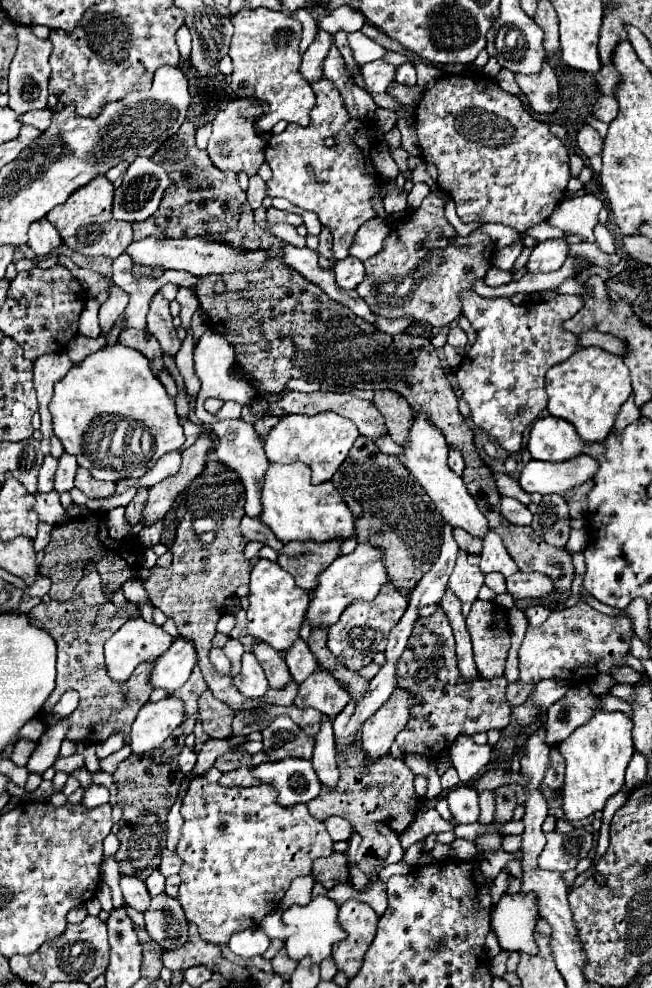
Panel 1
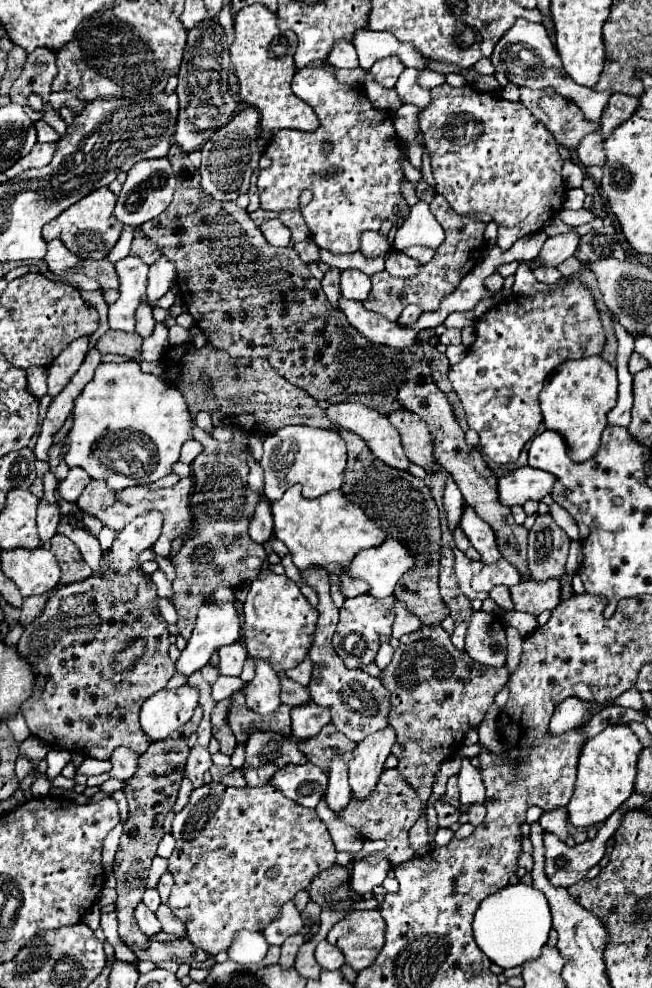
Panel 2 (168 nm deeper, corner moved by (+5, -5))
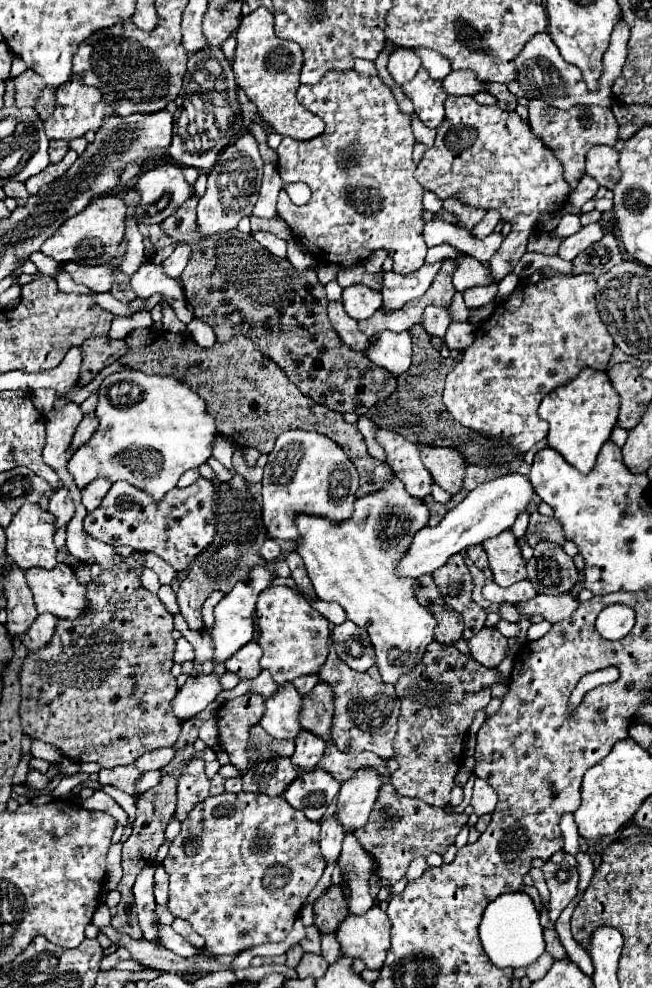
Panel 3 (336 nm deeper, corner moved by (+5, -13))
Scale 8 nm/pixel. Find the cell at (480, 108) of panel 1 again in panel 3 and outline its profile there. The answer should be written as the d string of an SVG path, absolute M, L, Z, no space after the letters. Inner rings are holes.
M448 97L446 117L436 127L436 141L424 153L416 169L420 185L440 199L458 197L464 205L494 209L502 221L512 225L512 231L502 241L496 257L490 259L490 271L494 279L502 279L526 253L528 239L544 215L560 213L570 185L562 177L562 163L554 157L542 139L534 137L530 123L516 111L502 111L496 105L480 105L472 97Z

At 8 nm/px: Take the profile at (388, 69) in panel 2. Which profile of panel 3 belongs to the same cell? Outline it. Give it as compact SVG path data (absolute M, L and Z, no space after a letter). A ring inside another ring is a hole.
M398 49L388 59L388 71L398 85L410 81L420 69L420 59L410 49Z

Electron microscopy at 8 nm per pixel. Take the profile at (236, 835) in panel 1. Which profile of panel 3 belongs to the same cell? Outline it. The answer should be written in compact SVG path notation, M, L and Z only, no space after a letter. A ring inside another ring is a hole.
M242 791L204 799L182 821L182 829L162 863L170 879L170 913L188 921L192 929L204 937L204 949L210 955L236 955L262 943L282 941L326 867L318 835L320 823L292 809L284 797Z

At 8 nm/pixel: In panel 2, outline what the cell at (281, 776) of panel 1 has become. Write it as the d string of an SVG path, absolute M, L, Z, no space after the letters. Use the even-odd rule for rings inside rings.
M310 763L286 765L272 777L270 783L282 789L282 793L298 805L316 809L320 799L326 795L328 773Z

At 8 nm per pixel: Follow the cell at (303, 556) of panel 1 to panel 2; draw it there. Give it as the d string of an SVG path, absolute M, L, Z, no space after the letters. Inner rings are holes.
M308 569L308 571L302 571L302 575L306 577L306 583L318 591L318 597L320 597L320 603L318 603L320 619L318 619L318 627L316 627L316 635L314 635L314 645L308 653L314 663L312 679L308 685L310 695L314 697L316 705L330 709L332 725L340 733L344 733L348 739L360 743L370 733L376 733L376 731L382 731L388 727L390 693L386 691L386 687L382 685L382 681L378 677L372 677L372 675L364 673L362 669L348 669L344 665L344 661L336 655L336 649L332 645L332 635L338 625L338 609L334 607L332 597L330 597L328 573L324 569Z

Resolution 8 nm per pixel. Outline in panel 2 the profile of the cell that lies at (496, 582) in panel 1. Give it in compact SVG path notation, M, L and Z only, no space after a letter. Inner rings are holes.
M494 587L492 591L490 591L490 597L496 601L496 605L498 607L502 607L502 609L506 609L506 611L512 611L514 609L514 603L512 603L512 599L510 599L510 591L506 589L506 587Z

